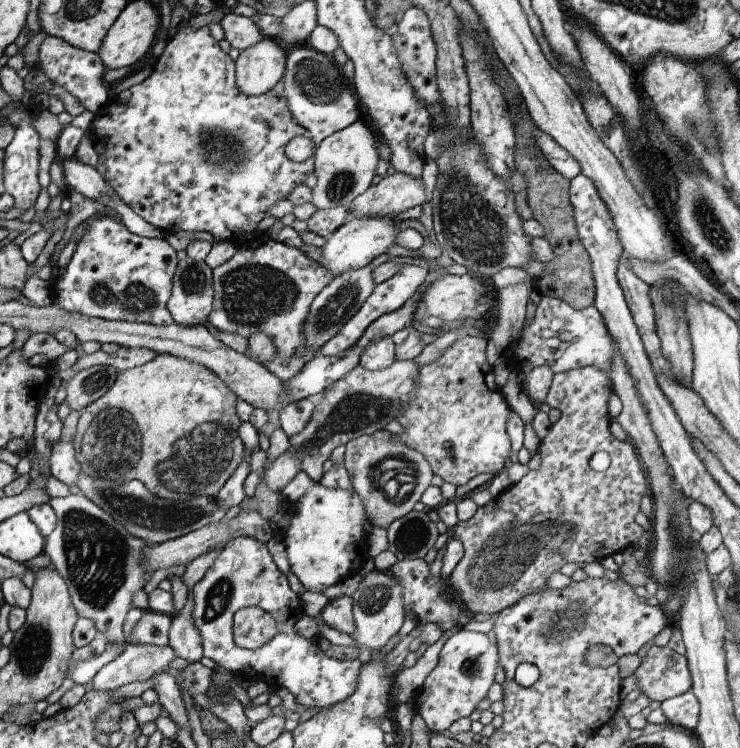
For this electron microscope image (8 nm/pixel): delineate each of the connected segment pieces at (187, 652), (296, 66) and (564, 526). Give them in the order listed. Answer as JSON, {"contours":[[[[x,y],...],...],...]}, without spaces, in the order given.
{"contours":[[[[193,588],[188,589],[188,597],[184,608],[172,617],[169,630],[169,645],[176,657],[184,658],[186,662],[198,663],[204,655],[202,636],[194,626],[194,594]]],[[[303,43],[292,50],[285,64],[284,90],[288,108],[298,124],[302,124],[317,145],[327,136],[349,127],[354,120],[358,120],[358,100],[354,92],[348,88],[348,78],[344,80],[344,72],[340,72],[328,58],[312,48],[308,43]]],[[[592,365],[553,373],[546,401],[551,408],[560,409],[560,418],[549,426],[548,433],[541,439],[537,450],[542,460],[540,467],[530,470],[506,492],[478,507],[471,519],[458,521],[453,527],[451,537],[462,542],[464,556],[449,576],[450,582],[460,594],[462,604],[472,612],[500,612],[523,596],[548,590],[547,580],[554,572],[560,572],[564,564],[601,561],[624,548],[631,548],[644,536],[644,528],[634,522],[634,516],[640,510],[648,482],[634,446],[614,438],[610,432],[610,379],[602,368]]]]}

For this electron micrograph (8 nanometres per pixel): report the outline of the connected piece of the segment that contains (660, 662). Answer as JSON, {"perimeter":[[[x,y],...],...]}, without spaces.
{"perimeter":[[[652,645],[634,675],[636,687],[651,701],[664,702],[692,688],[687,657],[668,646]]]}

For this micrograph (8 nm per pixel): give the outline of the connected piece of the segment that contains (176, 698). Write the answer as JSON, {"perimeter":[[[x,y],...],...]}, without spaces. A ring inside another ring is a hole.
{"perimeter":[[[169,670],[158,672],[152,677],[154,690],[158,694],[159,704],[166,715],[169,715],[180,728],[188,728],[192,732],[184,701],[180,696],[179,686]]]}

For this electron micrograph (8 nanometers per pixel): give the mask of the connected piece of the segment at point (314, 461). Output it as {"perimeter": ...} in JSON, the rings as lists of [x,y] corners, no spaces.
{"perimeter":[[[414,359],[398,360],[388,368],[375,371],[358,365],[326,389],[306,428],[289,438],[289,448],[300,456],[302,470],[311,479],[319,481],[324,474],[324,462],[330,458],[334,448],[344,446],[364,434],[370,435],[383,430],[390,422],[400,420],[402,412],[418,392],[421,370],[422,366],[416,364]]]}

